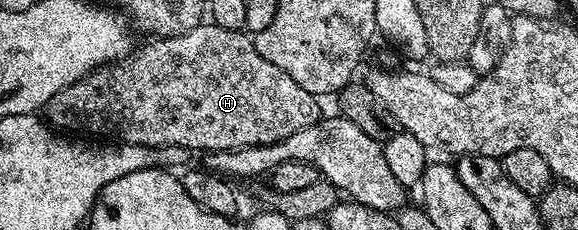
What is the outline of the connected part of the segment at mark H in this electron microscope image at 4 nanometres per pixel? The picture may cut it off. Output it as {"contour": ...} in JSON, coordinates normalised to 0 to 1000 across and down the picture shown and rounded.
{"contour":[[[348,96],[325,139],[317,139],[313,157],[263,165],[254,183],[258,191],[249,191],[244,209],[240,196],[220,243],[213,243],[209,261],[196,261],[192,278],[180,278],[173,296],[164,296],[161,313],[147,322],[142,348],[100,391],[100,409],[93,409],[93,426],[87,426],[73,474],[81,535],[92,561],[119,557],[125,574],[145,574],[154,557],[159,574],[175,574],[180,591],[194,591],[187,600],[206,600],[218,626],[244,626],[261,643],[279,643],[280,635],[315,635],[327,652],[346,643],[344,657],[355,665],[370,652],[405,652],[419,635],[460,635],[474,617],[488,617],[495,600],[502,600],[502,583],[516,583],[516,565],[529,565],[529,548],[543,548],[557,513],[555,439],[548,422],[538,417],[529,391],[522,391],[522,374],[516,374],[516,357],[509,357],[509,339],[502,339],[502,322],[493,322],[488,304],[481,304],[481,287],[460,270],[460,252],[453,252],[453,235],[446,235],[441,170],[427,135],[407,139],[365,96]]]}

